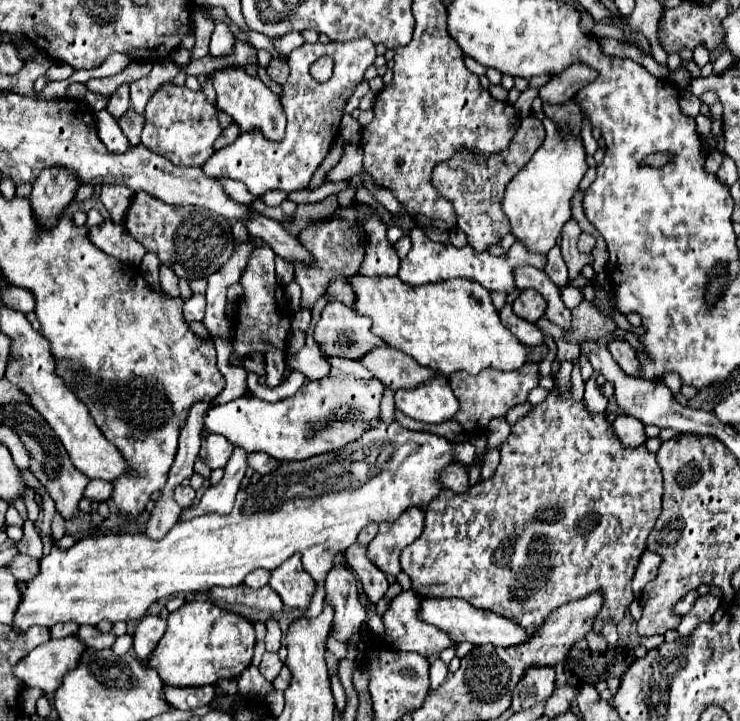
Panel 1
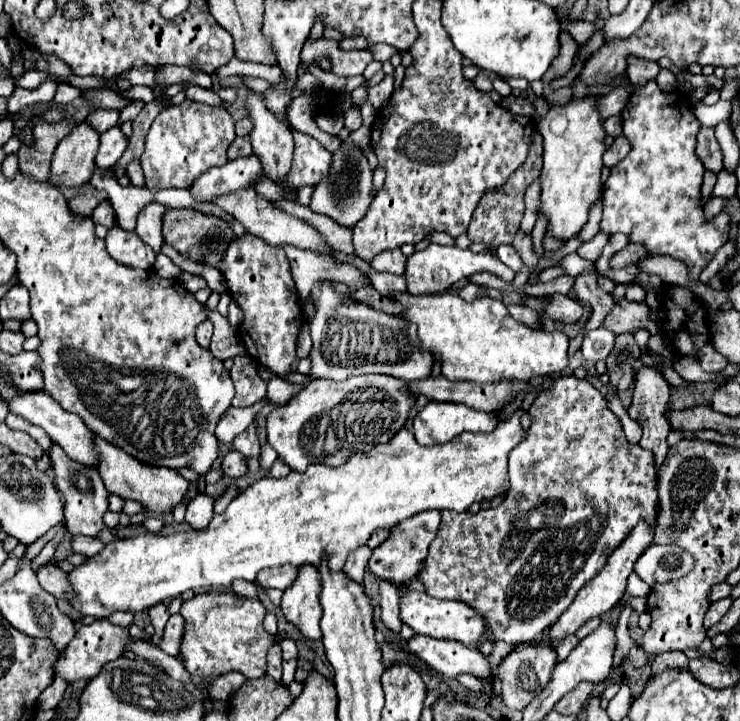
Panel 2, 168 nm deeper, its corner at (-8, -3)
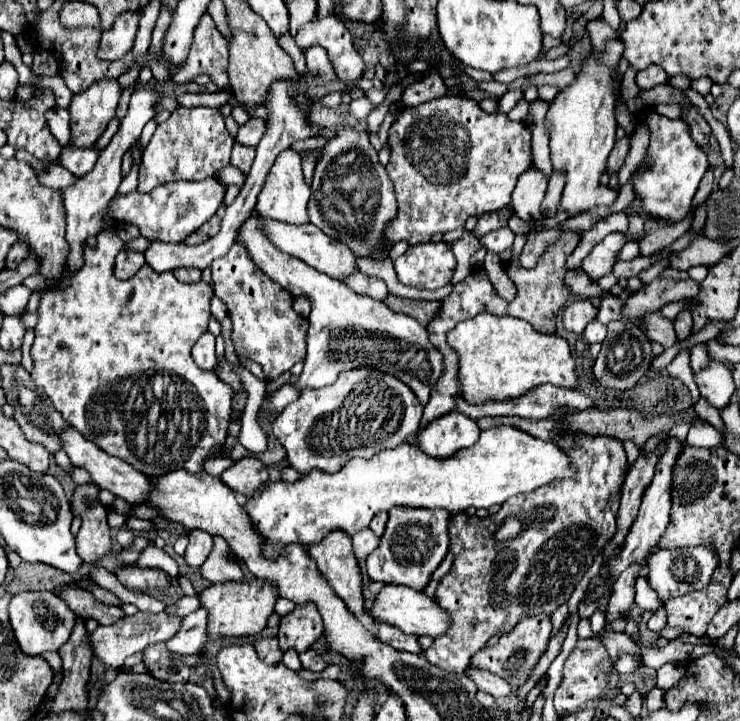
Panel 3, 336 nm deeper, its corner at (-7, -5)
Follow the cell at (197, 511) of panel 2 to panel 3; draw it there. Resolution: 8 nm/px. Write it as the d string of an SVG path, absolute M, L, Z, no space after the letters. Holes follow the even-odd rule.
M189 531L189 545L185 551L185 563L191 569L197 569L205 563L213 549L213 537L203 531Z

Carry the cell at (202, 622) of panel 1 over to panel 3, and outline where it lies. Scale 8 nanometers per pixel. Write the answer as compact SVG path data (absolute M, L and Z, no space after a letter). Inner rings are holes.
M243 579L243 581L225 581L219 585L207 587L201 595L201 607L209 609L209 639L223 637L255 637L267 627L267 619L275 609L279 593L275 585L263 579Z

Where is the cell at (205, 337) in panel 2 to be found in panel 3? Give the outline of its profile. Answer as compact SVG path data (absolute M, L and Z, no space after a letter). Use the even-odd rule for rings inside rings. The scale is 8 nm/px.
M207 331L203 337L197 339L193 345L193 359L201 369L213 369L215 367L215 337Z

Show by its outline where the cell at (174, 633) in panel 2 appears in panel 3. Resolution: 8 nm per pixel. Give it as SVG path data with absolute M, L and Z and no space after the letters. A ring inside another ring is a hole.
M197 609L183 619L183 629L167 643L167 649L179 655L201 653L207 641L207 609Z

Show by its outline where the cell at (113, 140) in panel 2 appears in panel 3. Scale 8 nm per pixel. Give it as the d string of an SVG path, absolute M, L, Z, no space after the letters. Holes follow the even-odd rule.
M63 147L61 151L61 165L71 171L75 177L83 177L85 173L89 173L97 161L99 151L95 147L87 147L87 149L77 149L77 147Z

